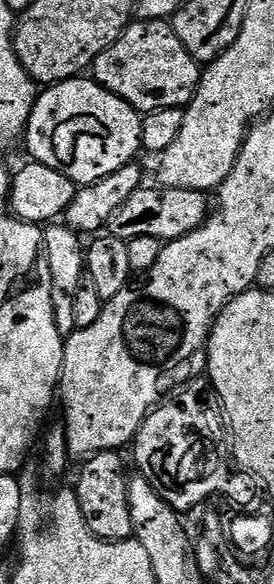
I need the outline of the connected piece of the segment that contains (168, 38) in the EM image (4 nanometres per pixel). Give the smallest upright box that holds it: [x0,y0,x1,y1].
[91,19,202,113]

